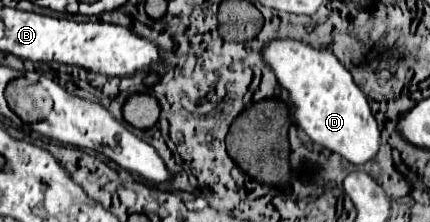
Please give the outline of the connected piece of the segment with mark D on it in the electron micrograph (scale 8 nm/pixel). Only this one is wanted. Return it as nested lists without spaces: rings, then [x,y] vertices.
[[[285,38],[269,42],[267,48],[261,50],[261,56],[277,74],[279,84],[289,90],[295,120],[313,142],[343,156],[351,164],[365,164],[377,154],[379,128],[367,98],[331,52],[321,52]]]

